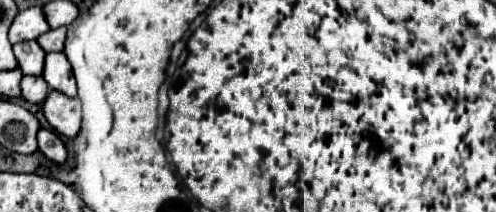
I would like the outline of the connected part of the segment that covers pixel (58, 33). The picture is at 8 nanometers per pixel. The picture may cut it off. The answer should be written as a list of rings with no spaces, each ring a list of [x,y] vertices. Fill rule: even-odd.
[[[66,26],[50,30],[38,38],[38,44],[44,52],[62,52],[64,50],[64,38],[66,38]]]

